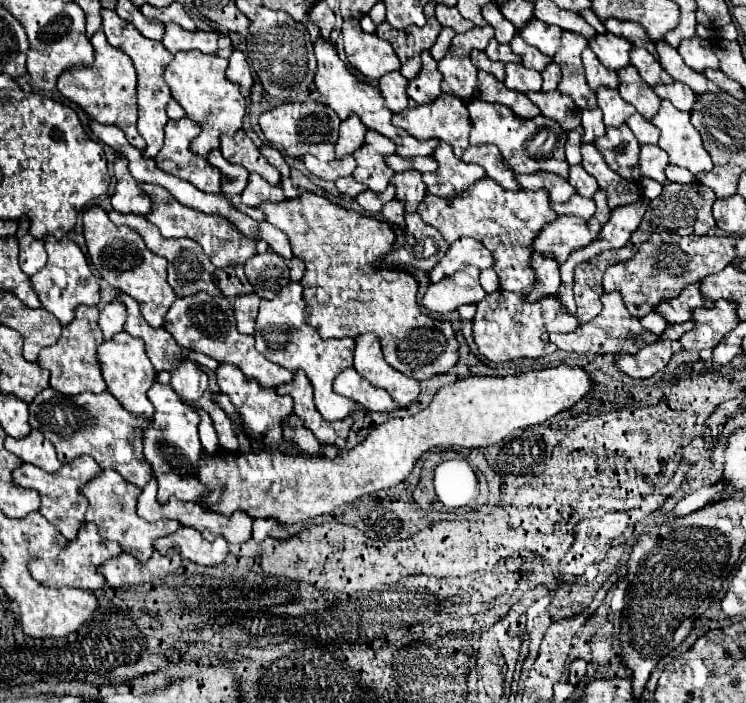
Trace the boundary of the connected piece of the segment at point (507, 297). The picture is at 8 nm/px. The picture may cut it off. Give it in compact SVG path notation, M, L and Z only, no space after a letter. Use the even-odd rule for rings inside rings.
M495 290L487 294L479 304L473 318L473 338L479 346L479 352L491 362L519 360L519 358L537 358L553 352L553 344L541 340L543 332L571 332L579 326L577 318L565 314L563 306L555 302L553 296L545 296L533 304L523 302L525 292L507 292Z

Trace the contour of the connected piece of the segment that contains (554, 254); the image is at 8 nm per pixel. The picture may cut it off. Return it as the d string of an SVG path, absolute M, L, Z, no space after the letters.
M559 216L539 230L539 236L533 238L533 250L551 256L559 264L567 260L567 256L581 246L587 246L599 238L597 234L589 234L587 222L577 216Z

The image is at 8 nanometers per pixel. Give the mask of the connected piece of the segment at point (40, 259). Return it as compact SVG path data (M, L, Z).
M29 218L19 220L19 266L25 274L37 274L45 262L47 262L47 252L43 246L43 240L37 240L29 234Z

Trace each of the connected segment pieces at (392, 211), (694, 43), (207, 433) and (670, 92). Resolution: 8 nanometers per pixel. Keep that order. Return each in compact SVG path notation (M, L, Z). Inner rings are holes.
M397 200L387 202L387 204L383 206L381 214L383 214L383 218L385 218L385 222L387 222L387 224L397 226L397 228L401 228L401 230L405 228L405 222L403 222L405 212L403 212L403 204L401 204L401 202L397 202Z
M695 36L693 40L681 42L677 50L683 56L685 64L697 72L705 72L707 68L719 70L719 62L717 62L717 56L713 54L711 44L699 36Z
M191 408L191 410L195 410L197 414L199 414L199 418L201 418L201 422L199 422L199 438L201 438L201 444L203 444L203 450L205 452L209 452L209 454L213 454L215 450L217 450L217 432L215 432L215 428L213 428L213 420L211 420L211 416L205 412L205 410L201 410L201 408Z
M671 82L671 84L657 84L653 88L657 92L659 98L669 98L673 102L675 108L691 112L695 102L697 102L697 94L693 90L689 90L689 86L681 84L681 82Z

